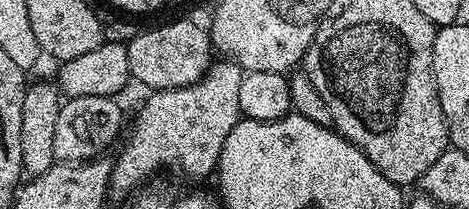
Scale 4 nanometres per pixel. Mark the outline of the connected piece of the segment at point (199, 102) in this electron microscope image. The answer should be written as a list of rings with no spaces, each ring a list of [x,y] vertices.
[[[227,59],[217,60],[208,68],[208,74],[198,83],[190,87],[177,89],[157,89],[149,92],[136,122],[132,125],[132,134],[128,143],[120,153],[120,158],[115,158],[112,167],[111,188],[120,193],[127,189],[136,191],[141,188],[143,181],[148,181],[159,169],[177,169],[188,177],[204,177],[207,173],[215,174],[220,164],[222,147],[226,143],[226,135],[234,131],[234,127],[242,120],[238,107],[238,91],[242,88],[242,79],[245,70]]]

